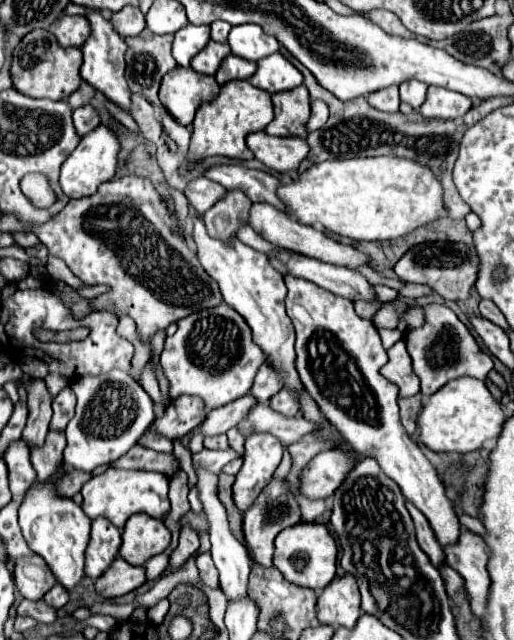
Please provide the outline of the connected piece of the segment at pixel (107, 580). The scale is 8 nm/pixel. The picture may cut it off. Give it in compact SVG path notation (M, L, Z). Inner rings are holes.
M116 558L110 564L110 568L94 582L94 586L102 598L118 598L140 588L144 582L146 582L144 568L130 566L126 560Z

